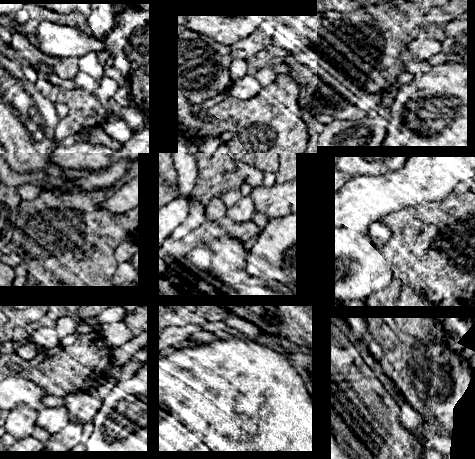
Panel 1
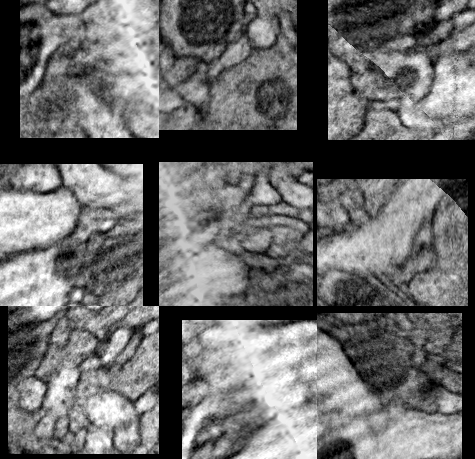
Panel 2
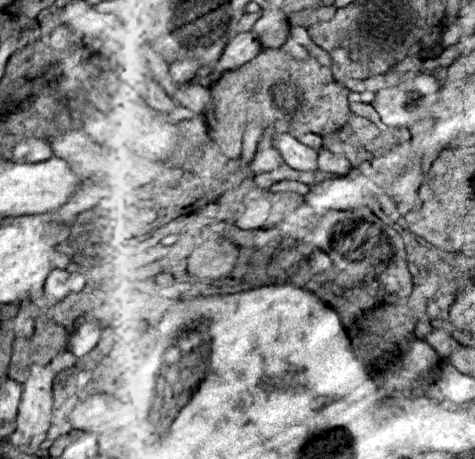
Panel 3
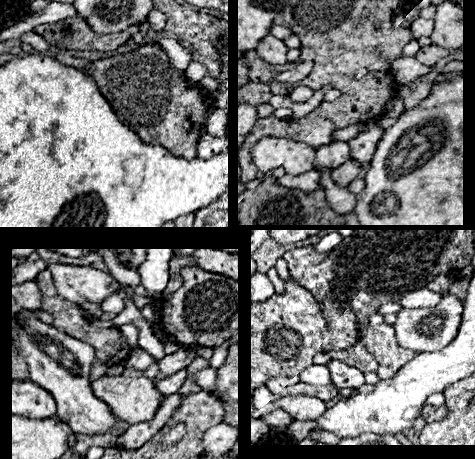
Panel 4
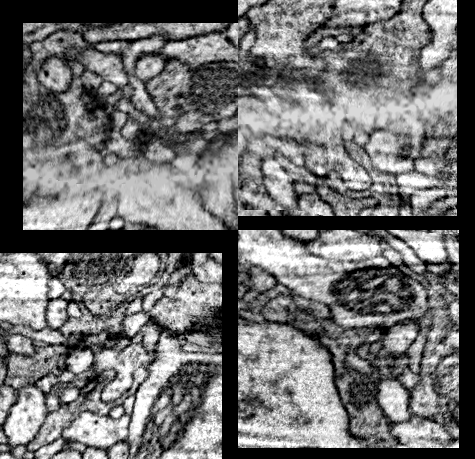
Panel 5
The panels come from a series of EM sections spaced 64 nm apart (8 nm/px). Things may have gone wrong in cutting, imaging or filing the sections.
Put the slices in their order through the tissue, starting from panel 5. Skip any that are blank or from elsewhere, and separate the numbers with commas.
5, 3, 2, 4, 1

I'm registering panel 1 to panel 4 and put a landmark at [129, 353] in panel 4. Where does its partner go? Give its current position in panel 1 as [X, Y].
[99, 122]

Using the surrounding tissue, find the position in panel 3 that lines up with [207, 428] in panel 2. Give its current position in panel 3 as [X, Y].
[165, 375]

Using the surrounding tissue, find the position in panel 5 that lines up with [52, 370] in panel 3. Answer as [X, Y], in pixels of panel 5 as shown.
[47, 382]

